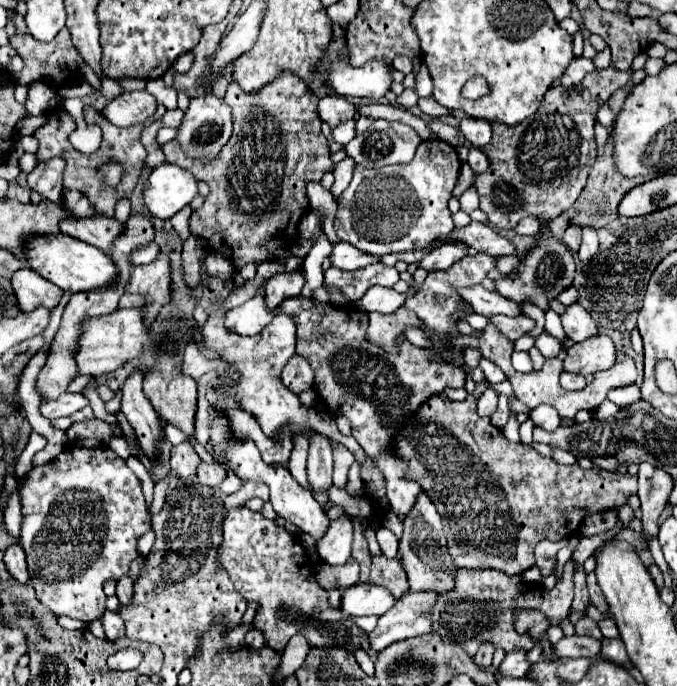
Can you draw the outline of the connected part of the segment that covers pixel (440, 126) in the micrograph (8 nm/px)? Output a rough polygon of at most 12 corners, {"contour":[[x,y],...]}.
{"contour":[[440,120],[430,124],[440,140],[454,148],[464,144],[464,136],[458,128],[452,128]]}

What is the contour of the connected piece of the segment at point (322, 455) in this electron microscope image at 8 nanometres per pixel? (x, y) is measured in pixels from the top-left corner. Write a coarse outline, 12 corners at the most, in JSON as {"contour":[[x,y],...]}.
{"contour":[[310,438],[308,480],[314,490],[332,486],[332,446]]}

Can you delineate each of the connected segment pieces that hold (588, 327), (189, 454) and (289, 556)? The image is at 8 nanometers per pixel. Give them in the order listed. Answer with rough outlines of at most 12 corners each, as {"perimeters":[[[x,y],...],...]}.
{"perimeters":[[[580,304],[568,306],[562,326],[572,342],[598,334],[596,322]],[[182,442],[170,452],[170,466],[192,478],[200,464],[190,442]],[[228,510],[218,558],[270,648],[360,648],[300,538]]]}

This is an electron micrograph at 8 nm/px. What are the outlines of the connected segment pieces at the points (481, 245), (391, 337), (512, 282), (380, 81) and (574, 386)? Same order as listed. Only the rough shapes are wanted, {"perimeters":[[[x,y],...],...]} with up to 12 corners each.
{"perimeters":[[[488,224],[454,228],[444,242],[462,242],[490,256],[514,254],[512,242]],[[406,308],[394,314],[370,312],[368,340],[398,342],[406,328],[422,328]],[[542,218],[538,244],[514,272],[498,294],[546,312],[572,286],[576,264]],[[344,38],[330,40],[318,74],[338,96],[382,98],[392,66],[350,66]],[[564,371],[560,384],[568,391],[582,390],[584,376]]]}

